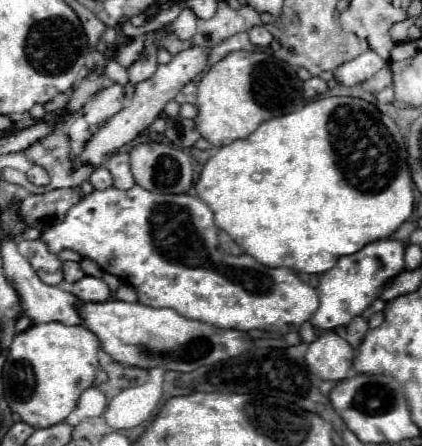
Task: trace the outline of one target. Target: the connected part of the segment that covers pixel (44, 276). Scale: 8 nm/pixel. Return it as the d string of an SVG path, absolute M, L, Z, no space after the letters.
M19 240L19 252L31 262L31 266L45 284L59 284L63 280L61 260L55 254L51 254L41 240L35 242Z

